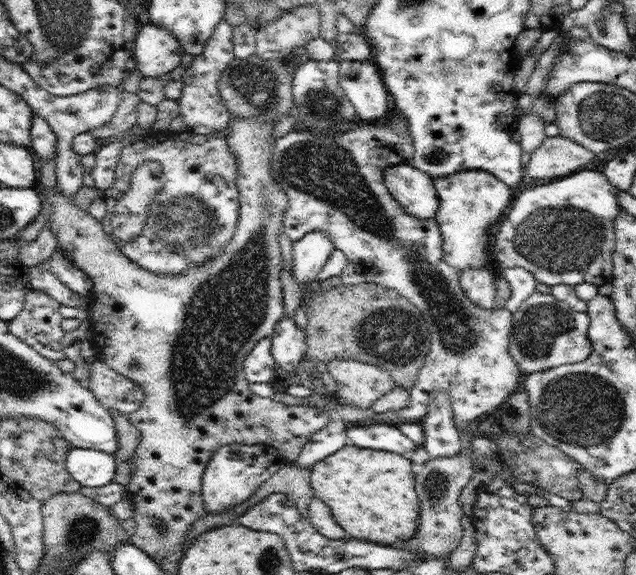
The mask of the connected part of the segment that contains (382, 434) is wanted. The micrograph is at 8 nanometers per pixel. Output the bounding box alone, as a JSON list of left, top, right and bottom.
[346,422,420,457]

